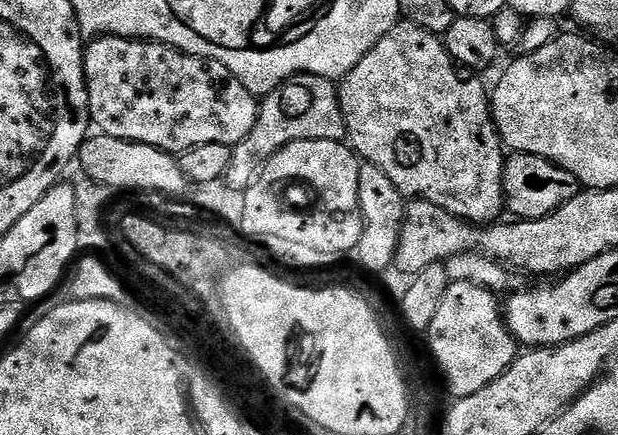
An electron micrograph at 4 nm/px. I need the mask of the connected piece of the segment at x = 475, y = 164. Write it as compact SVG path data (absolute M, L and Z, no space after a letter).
M409 22L395 24L338 84L346 140L365 163L379 164L407 198L427 200L468 224L489 226L503 215L504 145L494 125L492 100L478 80L461 80L445 43L435 33Z

